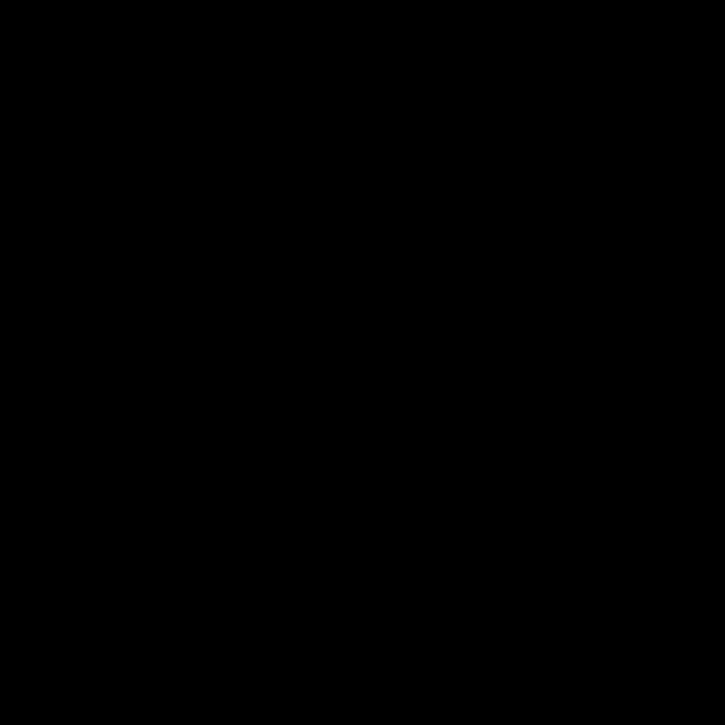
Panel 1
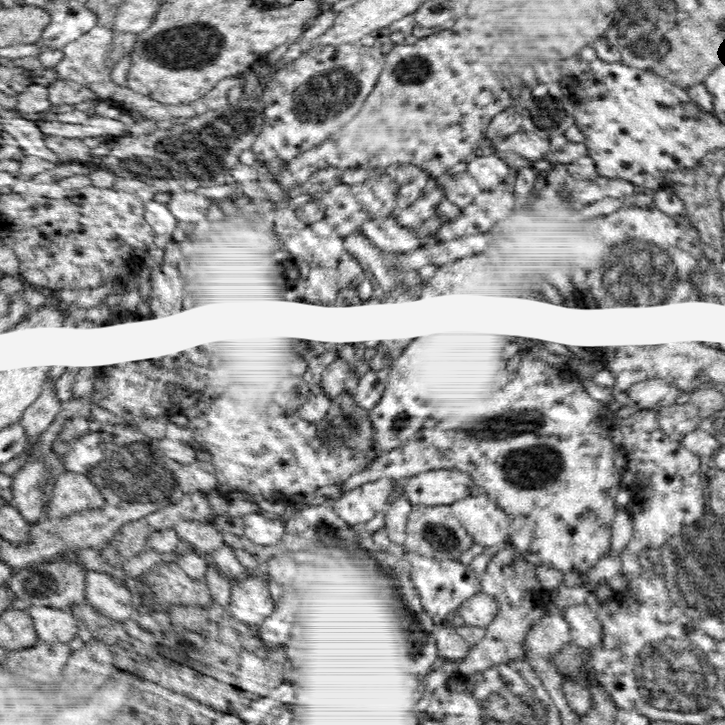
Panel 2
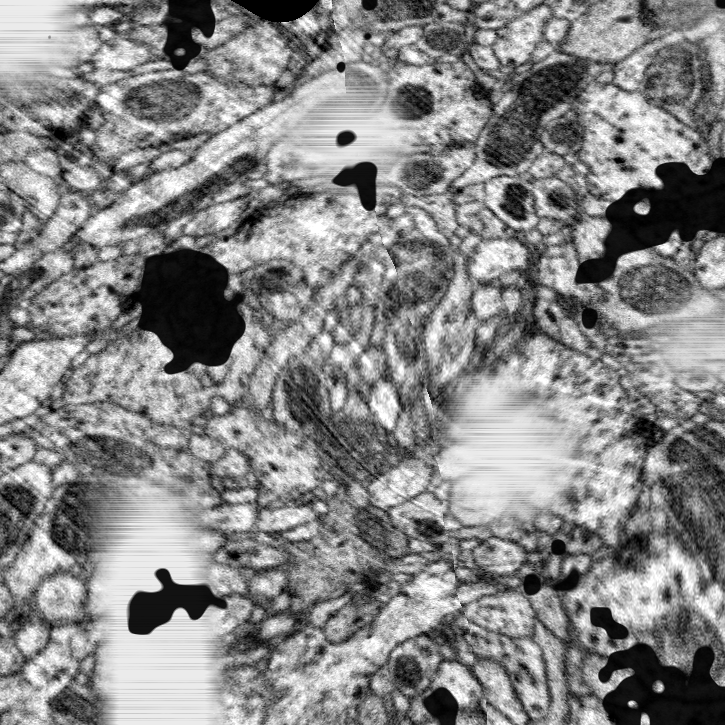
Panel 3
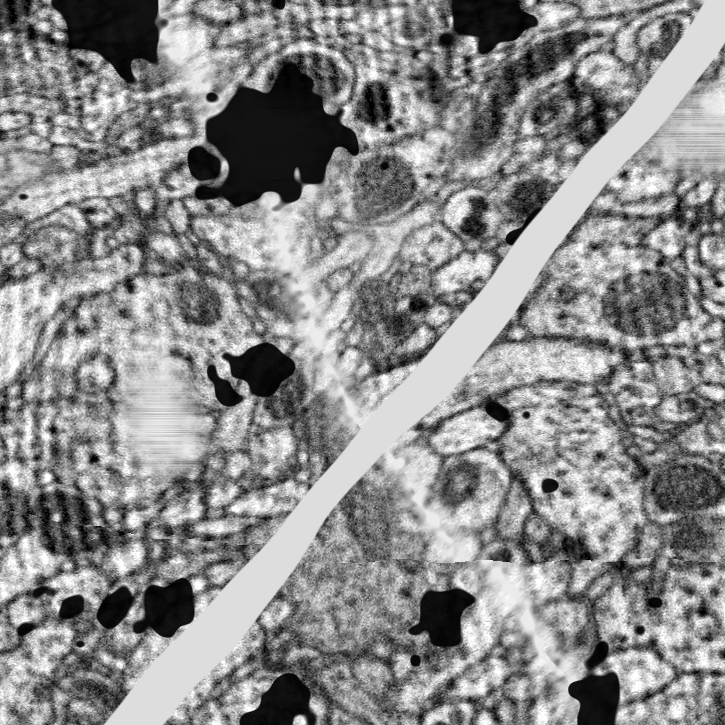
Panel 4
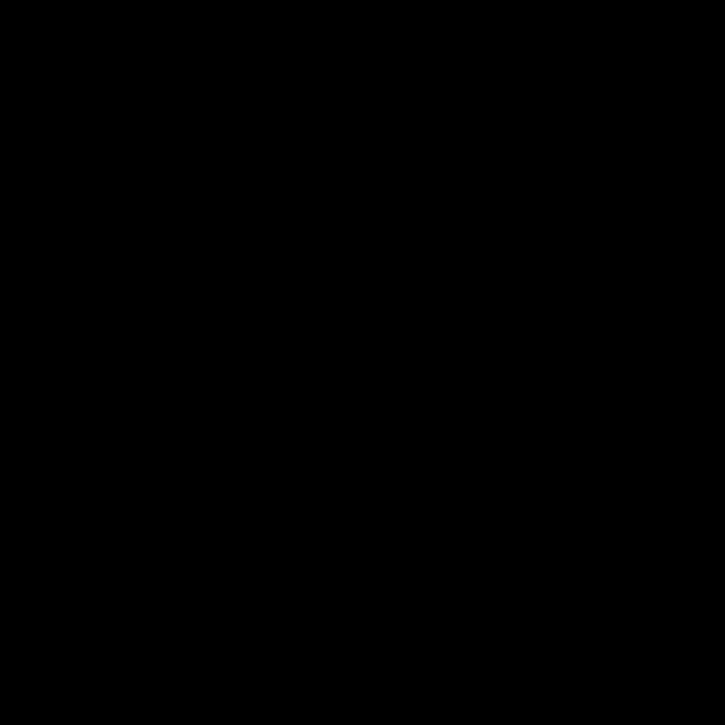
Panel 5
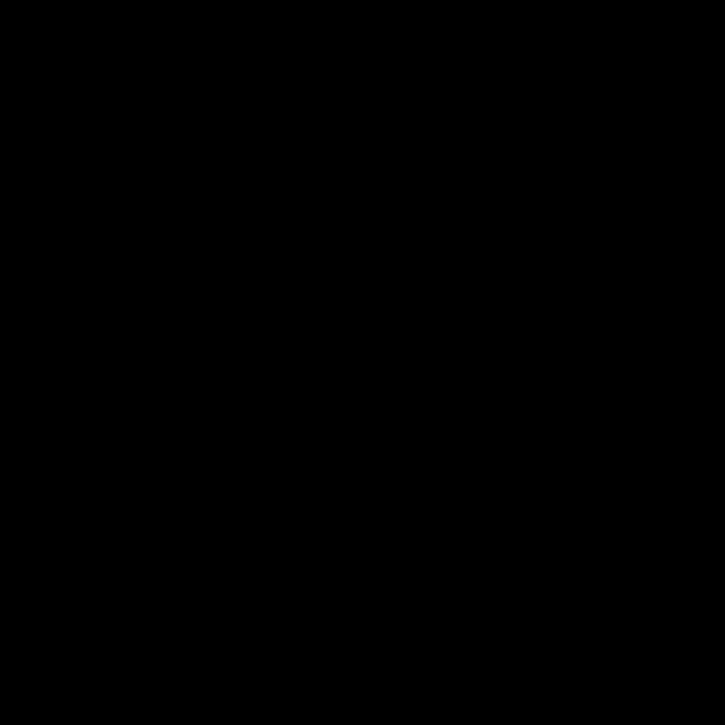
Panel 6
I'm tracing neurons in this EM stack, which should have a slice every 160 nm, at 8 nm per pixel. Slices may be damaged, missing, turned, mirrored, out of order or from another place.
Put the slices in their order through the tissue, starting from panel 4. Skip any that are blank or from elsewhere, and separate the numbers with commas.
4, 3, 2

